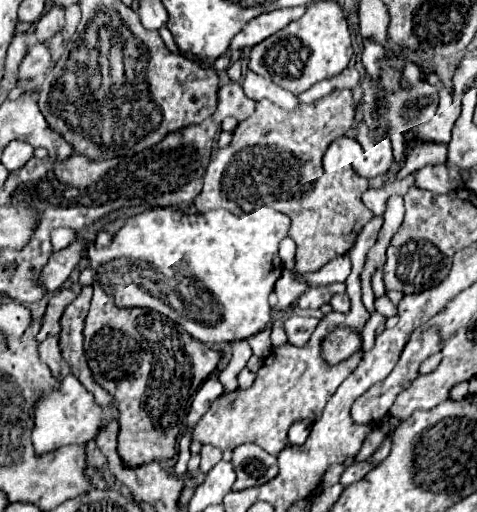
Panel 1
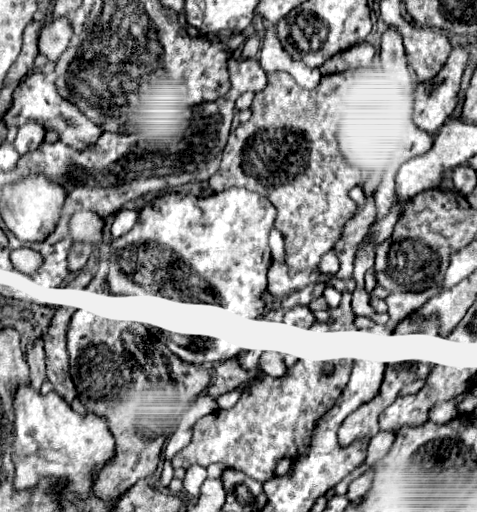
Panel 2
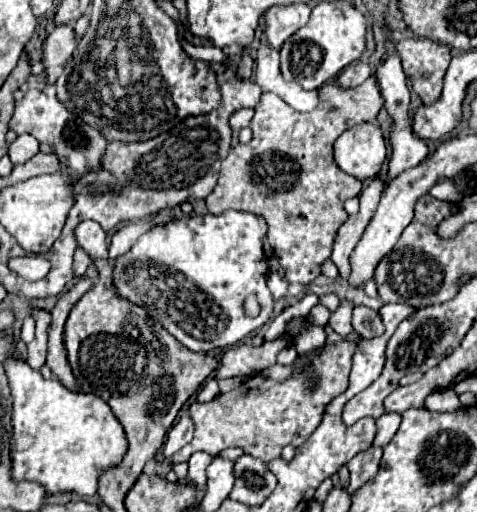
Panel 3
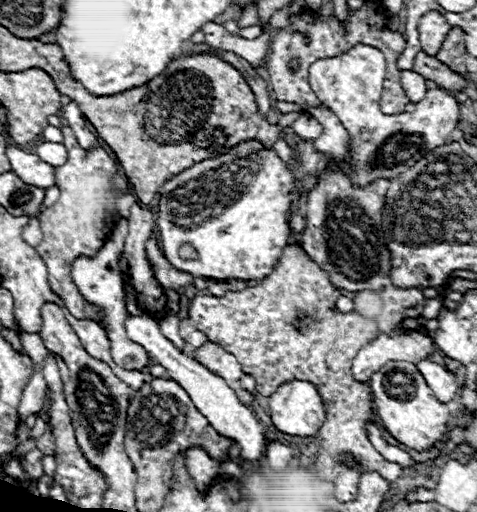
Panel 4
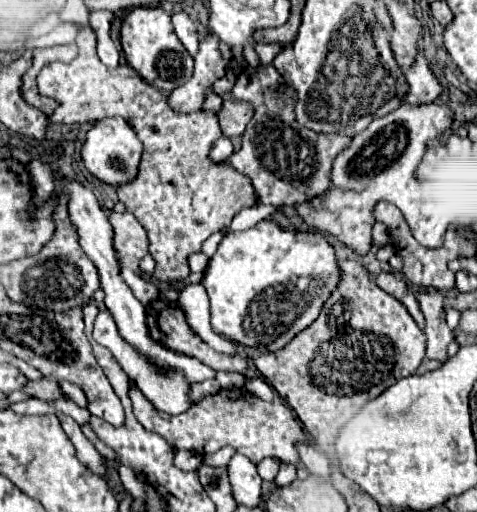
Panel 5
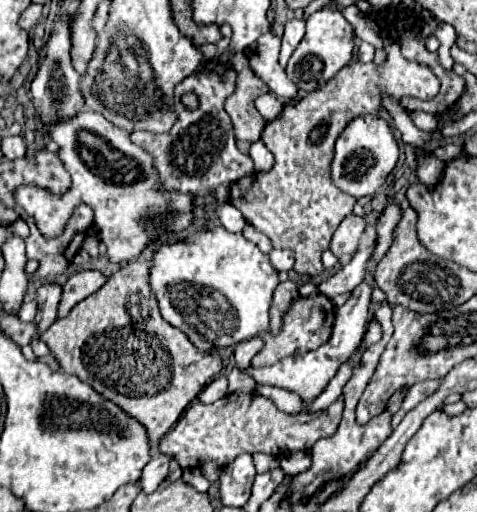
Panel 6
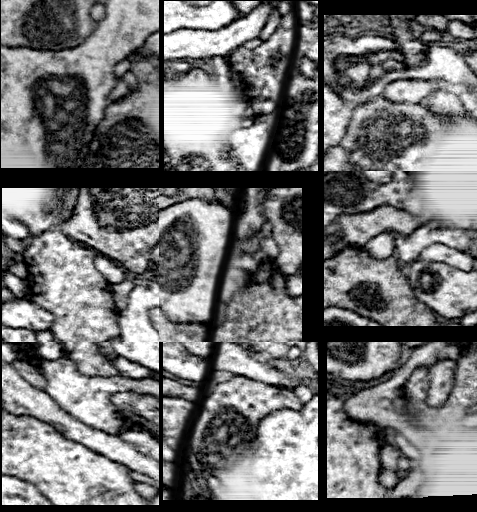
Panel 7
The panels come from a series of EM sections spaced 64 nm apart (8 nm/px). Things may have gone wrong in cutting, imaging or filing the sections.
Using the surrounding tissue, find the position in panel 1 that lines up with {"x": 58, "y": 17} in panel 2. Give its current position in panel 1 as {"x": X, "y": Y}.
{"x": 42, "y": 38}

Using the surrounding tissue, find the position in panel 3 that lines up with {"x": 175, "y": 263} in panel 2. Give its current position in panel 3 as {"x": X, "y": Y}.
{"x": 172, "y": 278}

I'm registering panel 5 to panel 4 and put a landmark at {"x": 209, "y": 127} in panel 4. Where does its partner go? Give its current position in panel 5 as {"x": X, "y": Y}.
{"x": 349, "y": 327}

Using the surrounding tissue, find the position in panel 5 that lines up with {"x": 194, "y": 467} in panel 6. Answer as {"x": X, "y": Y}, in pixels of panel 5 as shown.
{"x": 282, "y": 467}

